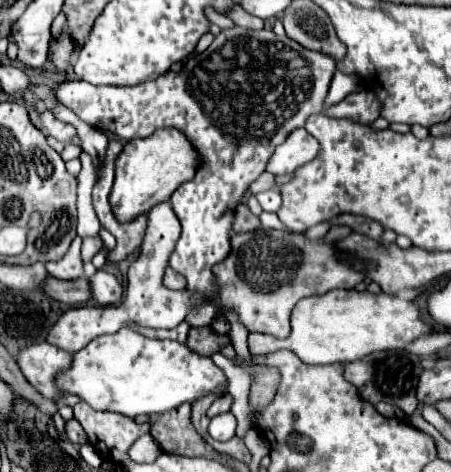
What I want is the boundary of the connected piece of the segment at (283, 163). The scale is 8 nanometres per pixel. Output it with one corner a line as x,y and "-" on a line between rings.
298,128
294,132
290,132
288,138
284,140
284,144
280,144
276,148
276,152
272,154
272,158
266,166
266,172
274,174
274,176
294,174
296,168
304,166
318,154
318,148
320,148
318,140
314,136
310,136
304,128

